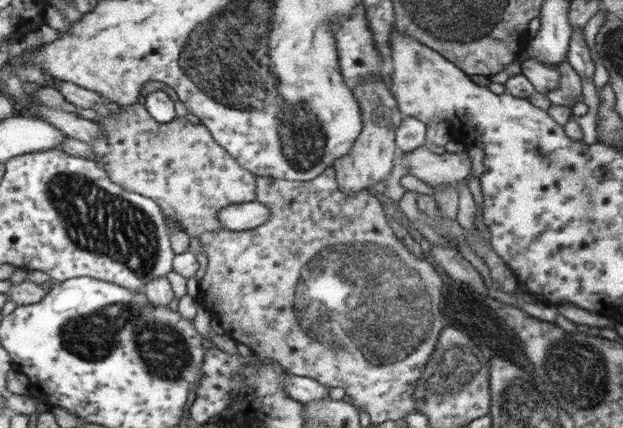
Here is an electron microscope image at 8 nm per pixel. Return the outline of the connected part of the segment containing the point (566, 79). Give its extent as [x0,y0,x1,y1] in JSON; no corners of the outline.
[545,61,582,108]

